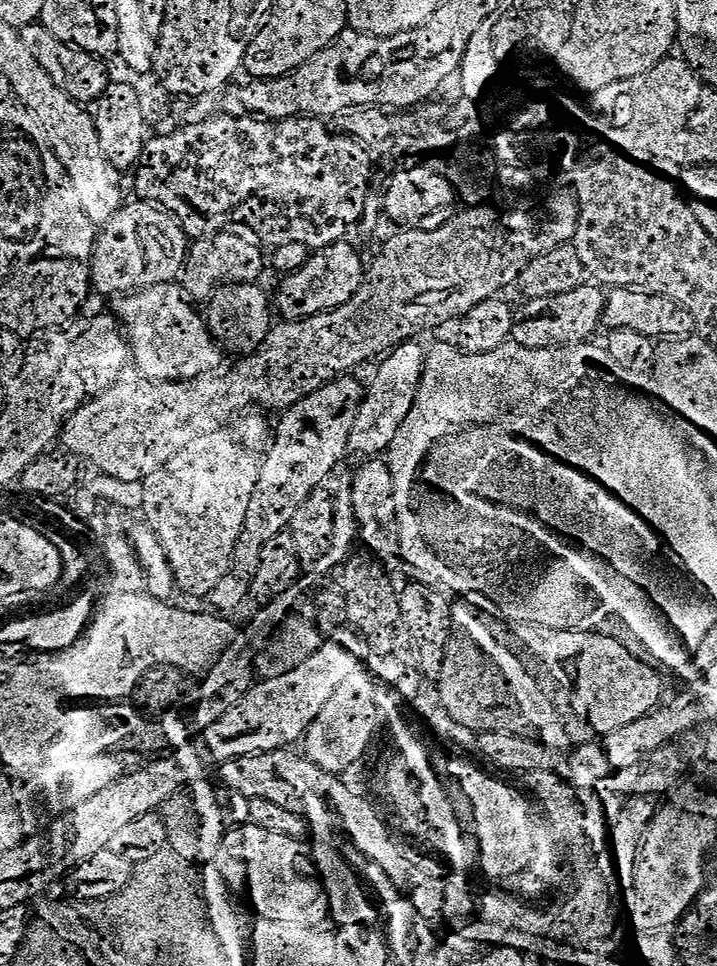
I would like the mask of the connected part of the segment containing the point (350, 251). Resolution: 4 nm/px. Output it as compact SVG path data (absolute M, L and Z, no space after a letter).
M348 243L331 244L313 251L309 255L306 266L302 266L302 270L283 277L284 285L280 288L280 308L278 304L281 317L290 320L305 320L311 316L334 310L350 302L350 298L358 294L364 281L366 264L365 261L360 261L355 246Z

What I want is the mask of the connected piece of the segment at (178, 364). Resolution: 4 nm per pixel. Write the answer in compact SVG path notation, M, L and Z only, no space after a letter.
M179 283L156 284L152 288L141 288L135 292L121 294L115 297L111 304L111 311L126 333L131 359L144 376L150 377L151 380L193 380L221 367L221 345L217 344L208 329L207 319L196 309L199 307L186 298L186 293Z

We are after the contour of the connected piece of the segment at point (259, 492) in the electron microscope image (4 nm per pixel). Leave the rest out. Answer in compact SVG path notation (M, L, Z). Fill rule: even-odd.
M352 374L341 376L302 398L302 402L281 415L284 417L277 428L275 425L268 457L263 457L260 465L258 486L254 486L250 507L246 509L246 522L242 522L242 534L238 534L238 546L234 546L234 558L230 558L230 570L226 570L226 578L222 578L206 598L207 603L212 603L213 613L232 614L228 612L238 611L250 600L254 574L258 574L258 562L262 560L266 542L291 529L298 506L325 483L324 479L339 466L340 459L349 455L350 430L354 418L358 418L365 389L354 377Z

